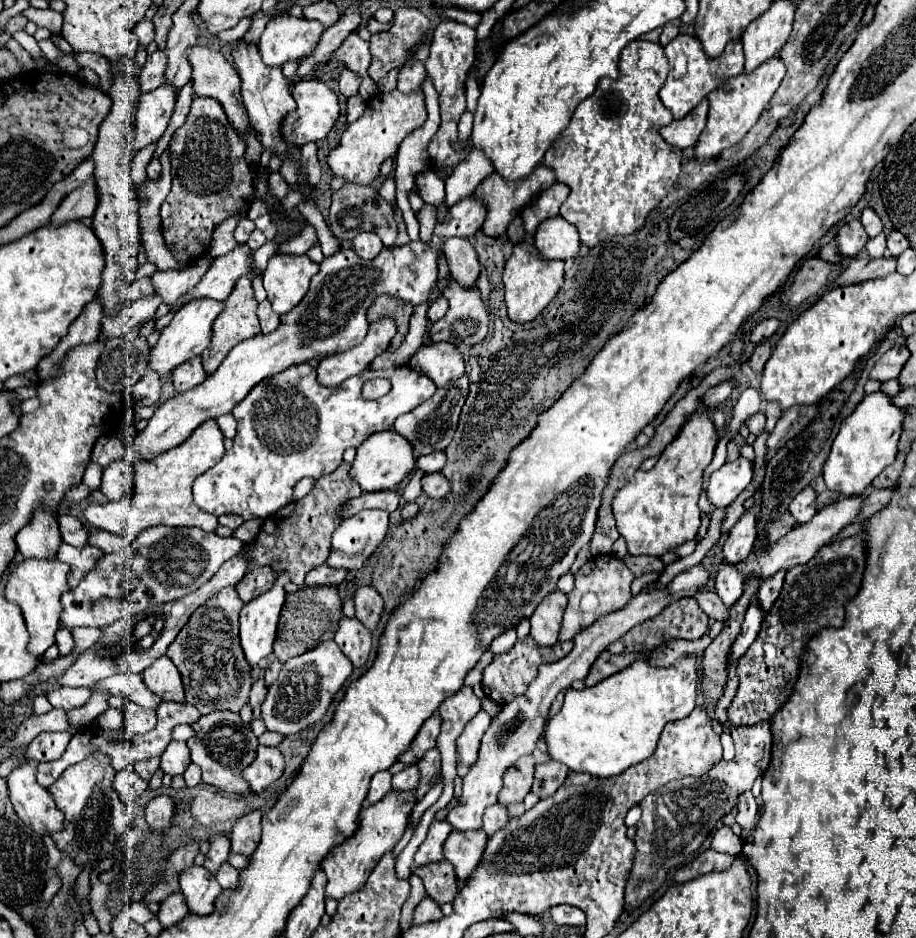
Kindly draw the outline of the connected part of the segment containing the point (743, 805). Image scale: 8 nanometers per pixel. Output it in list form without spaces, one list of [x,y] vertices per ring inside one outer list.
[[[745,792],[739,796],[739,802],[737,802],[737,824],[743,826],[743,834],[741,834],[741,840],[747,842],[747,836],[749,832],[753,830],[753,826],[757,824],[757,802],[753,798],[751,792]]]

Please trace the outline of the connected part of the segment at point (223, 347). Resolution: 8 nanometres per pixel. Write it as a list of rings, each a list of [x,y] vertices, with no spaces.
[[[243,276],[231,296],[225,300],[225,310],[219,314],[219,318],[213,322],[213,340],[211,340],[211,346],[201,354],[203,358],[203,368],[207,374],[213,374],[217,370],[217,366],[225,360],[225,356],[229,354],[229,350],[233,346],[237,346],[239,342],[247,340],[247,338],[253,338],[257,336],[261,330],[259,330],[259,320],[257,320],[257,300],[253,298],[253,288],[251,288],[251,280],[247,276]]]

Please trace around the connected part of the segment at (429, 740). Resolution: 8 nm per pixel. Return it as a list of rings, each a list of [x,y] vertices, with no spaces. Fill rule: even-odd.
[[[433,714],[429,720],[425,720],[425,724],[421,726],[421,730],[419,730],[417,736],[413,738],[413,744],[409,746],[409,750],[399,756],[399,762],[415,764],[417,760],[421,760],[421,756],[423,756],[427,750],[435,748],[435,740],[437,740],[437,736],[439,736],[439,726],[441,726],[439,714]]]

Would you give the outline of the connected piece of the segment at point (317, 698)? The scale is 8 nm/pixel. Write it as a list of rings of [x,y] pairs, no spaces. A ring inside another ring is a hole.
[[[327,640],[319,644],[317,648],[291,658],[287,664],[283,664],[281,674],[277,682],[269,688],[269,694],[263,702],[263,722],[267,730],[279,732],[279,734],[295,734],[303,730],[305,726],[317,722],[327,712],[329,702],[337,694],[337,690],[345,684],[345,680],[351,676],[353,664],[349,664],[349,658],[337,648],[335,640]]]

